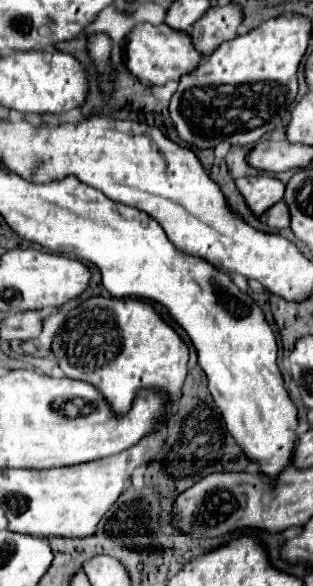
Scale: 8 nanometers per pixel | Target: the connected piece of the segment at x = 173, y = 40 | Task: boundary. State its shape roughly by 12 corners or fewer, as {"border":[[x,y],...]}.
{"border":[[136,24],[126,68],[164,86],[190,74],[202,54],[188,32]]}

